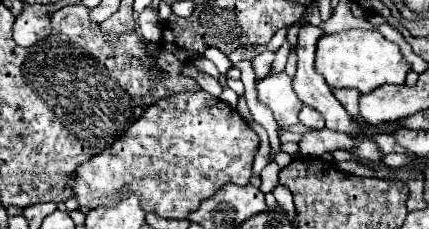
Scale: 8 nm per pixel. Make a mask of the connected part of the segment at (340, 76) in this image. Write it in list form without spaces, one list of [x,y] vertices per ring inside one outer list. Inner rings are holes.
[[[348,29],[342,33],[322,35],[316,49],[316,71],[332,89],[358,89],[370,93],[384,83],[404,83],[410,65],[404,61],[398,45],[384,39],[374,29]]]

